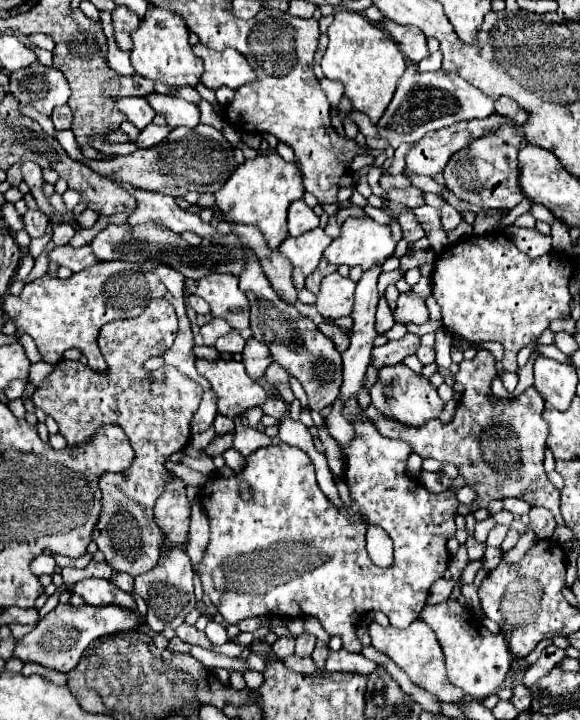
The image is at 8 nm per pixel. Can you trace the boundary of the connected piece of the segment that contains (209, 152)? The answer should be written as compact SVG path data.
M203 123L193 129L175 127L169 137L159 143L159 147L137 149L131 155L115 155L113 159L105 161L87 159L87 163L91 163L91 169L95 169L99 175L123 175L123 179L127 179L127 183L135 183L135 187L143 187L147 191L163 191L171 197L181 197L185 191L215 193L237 167L231 143L215 127Z

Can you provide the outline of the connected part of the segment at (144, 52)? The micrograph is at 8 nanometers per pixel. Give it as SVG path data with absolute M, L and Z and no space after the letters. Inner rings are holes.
M149 5L139 27L131 33L131 39L131 65L135 67L135 73L151 81L163 81L169 87L195 87L199 83L199 75L203 73L203 61L193 55L189 45L189 29L179 13Z

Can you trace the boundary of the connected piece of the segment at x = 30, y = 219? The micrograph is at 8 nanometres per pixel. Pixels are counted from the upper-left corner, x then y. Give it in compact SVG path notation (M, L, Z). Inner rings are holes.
M27 211L23 215L23 223L25 223L25 231L29 233L29 237L41 237L49 225L49 217L41 211Z

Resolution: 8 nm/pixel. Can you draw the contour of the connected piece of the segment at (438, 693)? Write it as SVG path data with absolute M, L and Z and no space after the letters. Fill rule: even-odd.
M415 619L409 627L405 629L395 629L395 627L381 627L379 623L371 623L369 625L369 637L371 637L371 645L385 653L389 659L393 659L407 675L409 679L427 689L429 693L433 693L439 701L445 701L445 703L457 703L465 697L463 691L459 691L459 687L451 685L447 681L447 675L445 675L445 659L443 659L443 651L439 651L439 643L435 639L435 633L431 631L431 627L421 621L421 619Z

